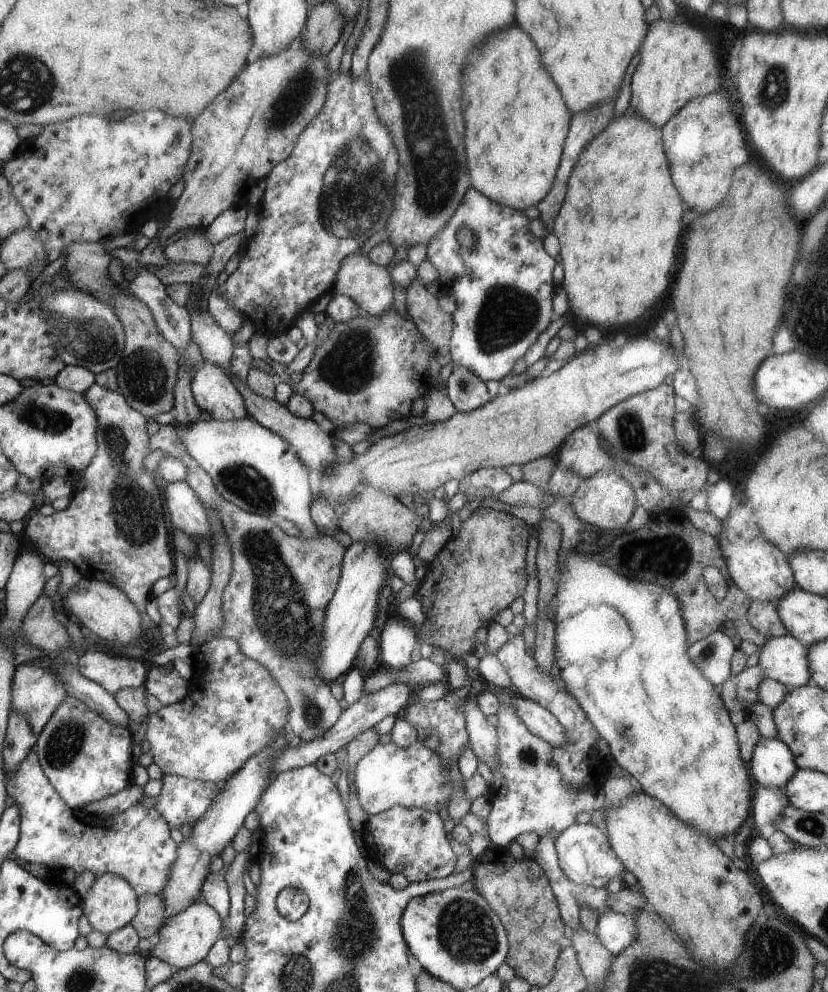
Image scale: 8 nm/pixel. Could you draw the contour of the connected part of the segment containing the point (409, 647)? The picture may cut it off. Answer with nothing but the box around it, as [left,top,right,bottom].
[377,615,419,670]

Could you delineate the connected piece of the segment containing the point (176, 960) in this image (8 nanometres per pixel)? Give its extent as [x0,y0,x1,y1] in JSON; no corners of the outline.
[147,902,225,968]

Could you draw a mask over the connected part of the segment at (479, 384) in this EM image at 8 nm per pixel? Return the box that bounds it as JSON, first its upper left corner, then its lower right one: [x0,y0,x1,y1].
[446,364,490,413]

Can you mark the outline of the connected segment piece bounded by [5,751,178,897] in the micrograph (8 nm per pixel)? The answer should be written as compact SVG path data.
M31 751L25 762L22 762L20 772L10 776L5 784L7 796L16 801L16 806L20 808L19 840L13 851L15 857L29 863L43 864L50 874L60 875L67 869L72 869L76 874L90 871L96 877L116 874L133 887L137 897L160 895L162 890L165 890L170 879L170 868L177 861L178 854L176 854L176 844L170 838L172 828L166 824L165 816L156 808L150 810L138 802L120 814L103 817L96 822L95 816L89 815L84 810L74 811L68 803L65 803L61 794L46 777L44 768L40 764L40 756L34 751Z

